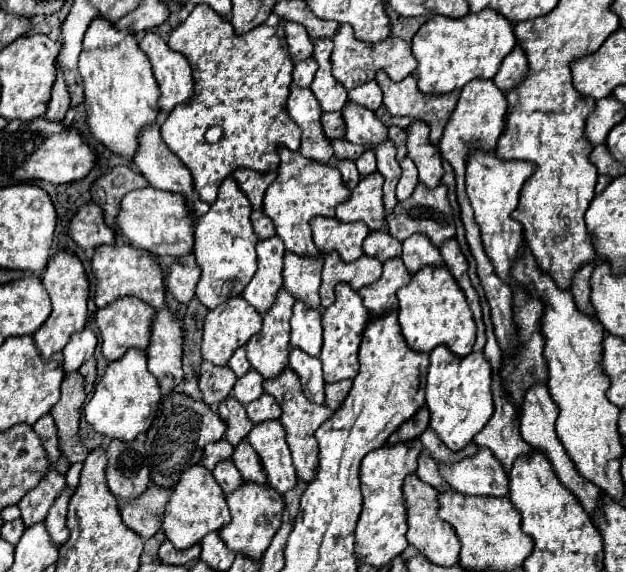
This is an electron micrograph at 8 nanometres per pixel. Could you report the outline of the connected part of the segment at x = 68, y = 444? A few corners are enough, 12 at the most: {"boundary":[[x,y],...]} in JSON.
{"boundary":[[79,372],[65,374],[61,400],[51,410],[59,444],[71,464],[89,450],[77,450],[85,400]]}

